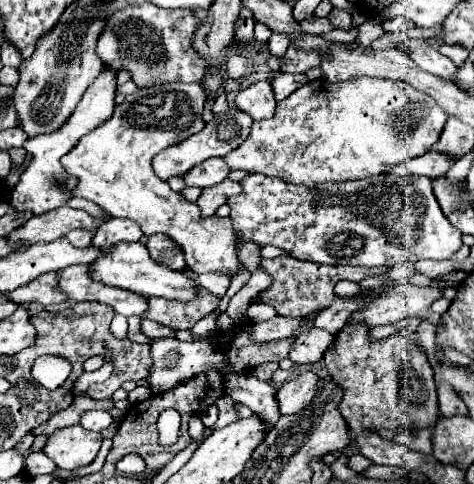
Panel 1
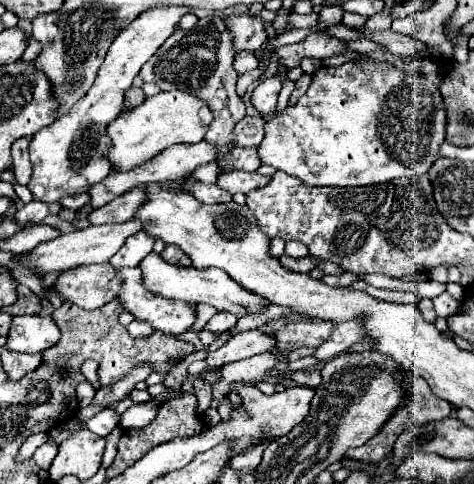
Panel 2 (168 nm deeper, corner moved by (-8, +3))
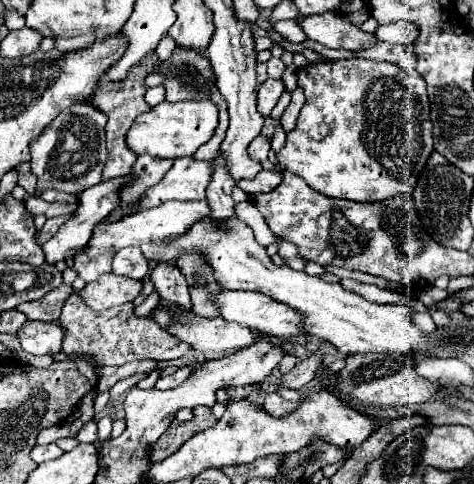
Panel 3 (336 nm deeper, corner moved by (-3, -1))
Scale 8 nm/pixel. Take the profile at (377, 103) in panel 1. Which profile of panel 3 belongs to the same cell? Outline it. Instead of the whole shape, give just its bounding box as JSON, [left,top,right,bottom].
[277,57,435,203]

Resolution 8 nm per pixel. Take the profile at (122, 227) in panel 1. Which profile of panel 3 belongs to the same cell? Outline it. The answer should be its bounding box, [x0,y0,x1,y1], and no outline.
[111,247,149,279]

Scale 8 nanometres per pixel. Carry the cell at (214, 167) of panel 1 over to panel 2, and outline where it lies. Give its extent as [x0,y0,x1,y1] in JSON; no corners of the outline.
[218,147,262,171]

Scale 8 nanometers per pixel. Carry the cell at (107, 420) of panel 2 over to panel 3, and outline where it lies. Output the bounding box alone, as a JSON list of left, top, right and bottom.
[97,415,113,443]

